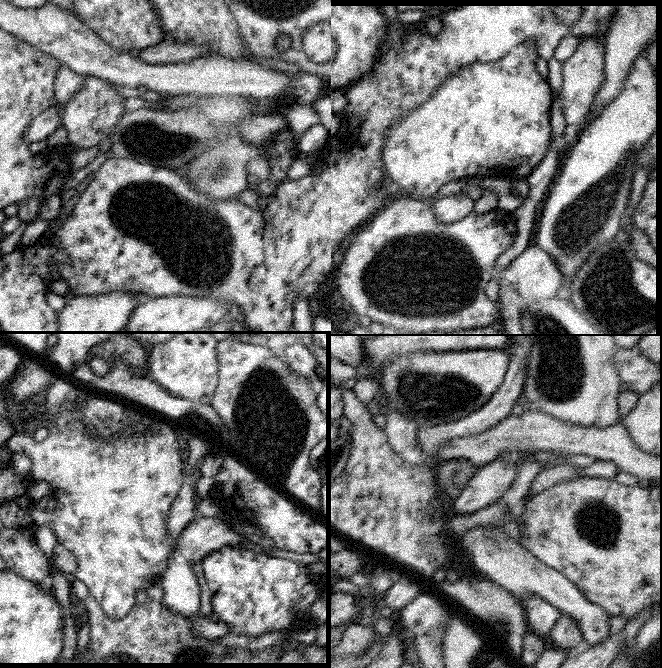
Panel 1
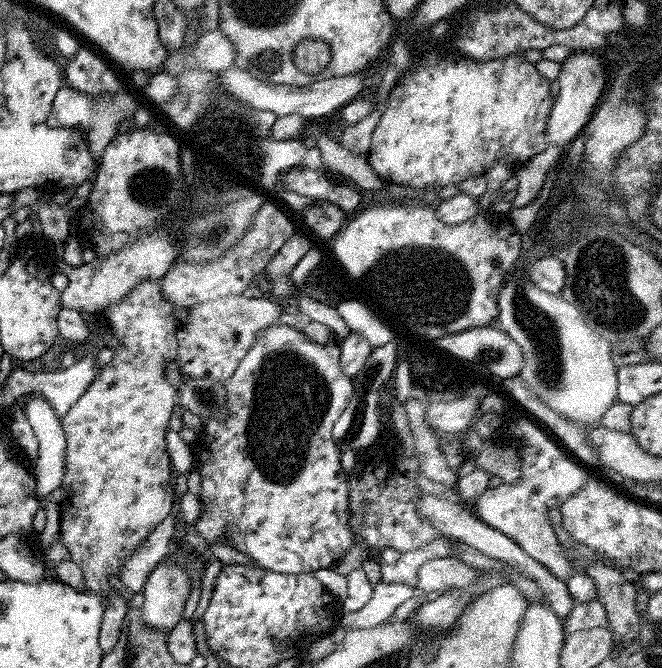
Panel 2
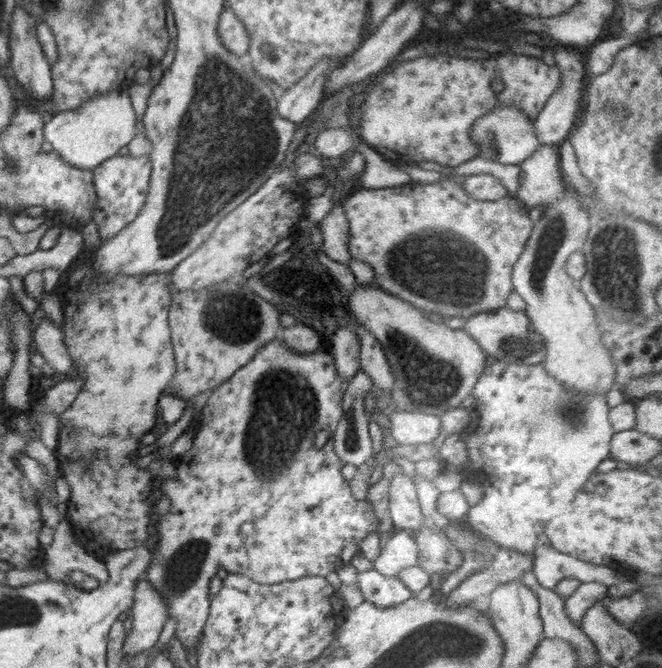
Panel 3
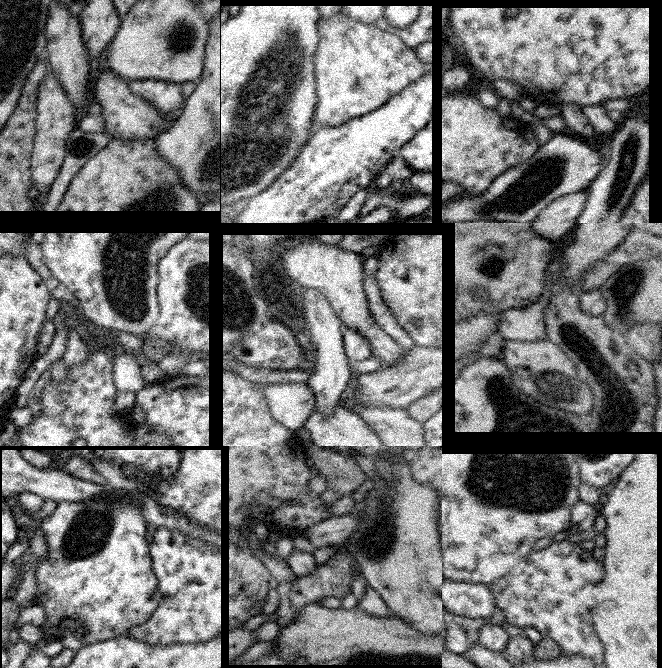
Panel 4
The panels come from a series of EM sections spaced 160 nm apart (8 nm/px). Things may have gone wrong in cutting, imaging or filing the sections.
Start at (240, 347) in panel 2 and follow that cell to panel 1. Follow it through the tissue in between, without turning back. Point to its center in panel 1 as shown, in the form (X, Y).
(186, 366)

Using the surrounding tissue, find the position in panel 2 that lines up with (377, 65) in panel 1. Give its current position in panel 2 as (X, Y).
(379, 65)

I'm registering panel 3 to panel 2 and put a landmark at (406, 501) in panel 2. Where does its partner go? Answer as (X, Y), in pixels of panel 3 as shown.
(403, 510)

